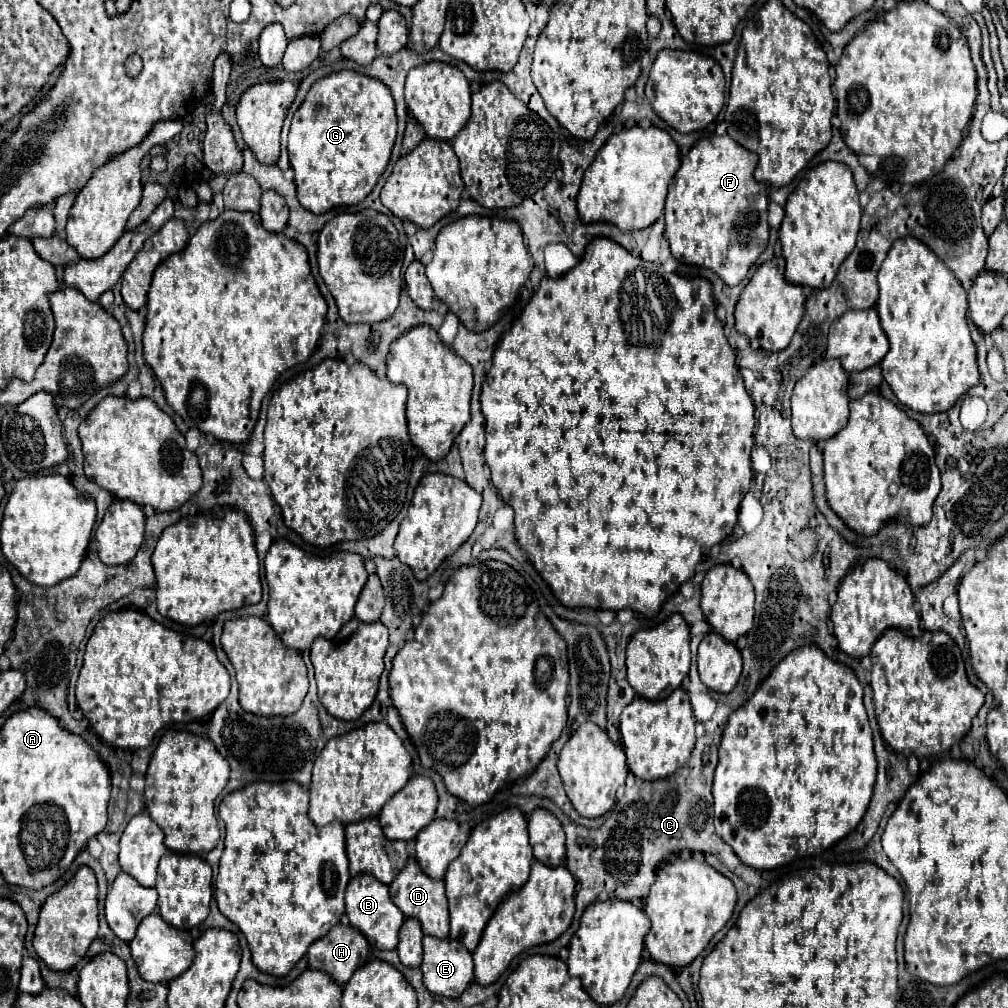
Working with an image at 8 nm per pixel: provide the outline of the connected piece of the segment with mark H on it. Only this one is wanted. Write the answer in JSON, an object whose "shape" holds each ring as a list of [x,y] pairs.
{"shape":[[[336,924],[324,938],[308,948],[310,968],[330,974],[340,986],[344,986],[366,960],[368,940],[350,924]]]}

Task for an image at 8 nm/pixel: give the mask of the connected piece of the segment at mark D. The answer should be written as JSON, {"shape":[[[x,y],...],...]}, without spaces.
{"shape":[[[414,856],[406,860],[404,868],[396,874],[396,880],[392,880],[388,888],[394,904],[404,912],[404,916],[420,920],[424,934],[430,934],[436,938],[448,938],[448,902],[444,894],[444,882],[432,880],[430,876],[426,876],[416,864]]]}

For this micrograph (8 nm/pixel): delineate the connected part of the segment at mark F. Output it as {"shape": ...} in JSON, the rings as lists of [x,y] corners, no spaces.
{"shape":[[[728,134],[710,136],[698,140],[690,152],[682,158],[678,172],[672,178],[666,196],[666,238],[670,242],[672,256],[686,264],[696,264],[714,270],[728,286],[736,286],[744,280],[750,266],[758,260],[768,244],[768,192],[766,184],[754,180],[752,172],[756,168],[758,158],[736,144]]]}

